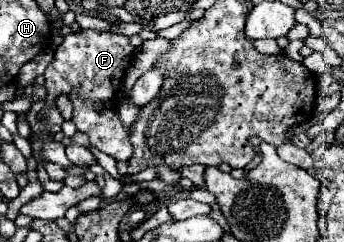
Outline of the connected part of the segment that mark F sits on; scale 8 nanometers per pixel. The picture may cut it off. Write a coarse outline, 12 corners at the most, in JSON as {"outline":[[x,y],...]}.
{"outline":[[115,32],[65,36],[45,88],[67,94],[71,122],[101,152],[129,160],[115,94],[135,46]]}

